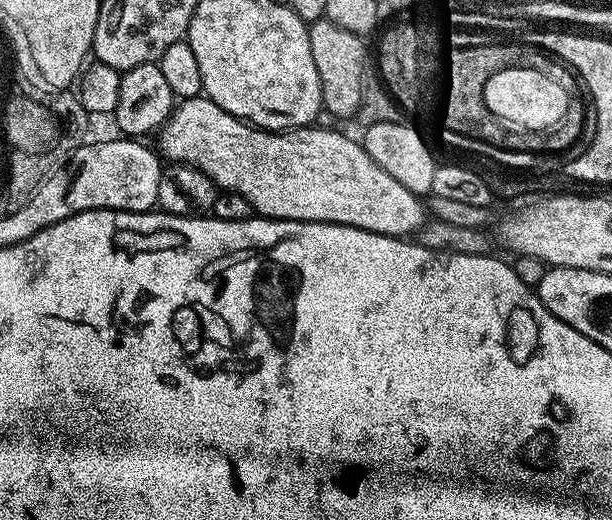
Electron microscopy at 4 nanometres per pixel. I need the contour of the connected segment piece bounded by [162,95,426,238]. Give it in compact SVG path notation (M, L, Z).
M198 95L192 97L191 100L180 100L173 107L172 115L169 116L168 123L162 129L162 135L168 139L168 156L170 159L181 160L184 164L193 164L194 167L201 168L217 184L215 186L217 189L242 194L242 198L246 198L246 202L250 202L250 206L261 217L274 220L319 220L322 224L345 224L351 228L361 228L374 234L399 236L401 238L407 237L409 234L415 233L425 226L424 204L420 201L423 199L417 193L406 190L406 186L402 186L402 182L390 178L390 174L386 174L386 170L378 167L370 158L370 154L364 148L363 143L356 141L355 144L350 137L343 136L340 132L331 132L328 128L316 127L309 126L306 128L293 128L283 132L270 132L262 128L257 128L241 120L238 116L231 116L229 112L219 108L212 100L205 98L203 95Z

